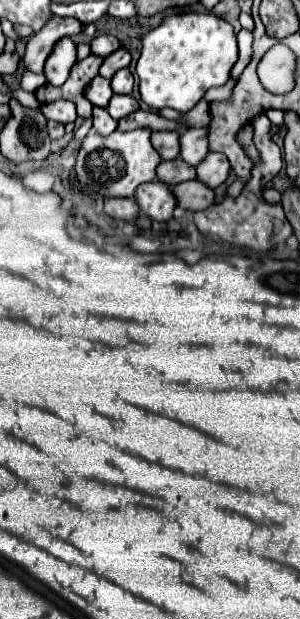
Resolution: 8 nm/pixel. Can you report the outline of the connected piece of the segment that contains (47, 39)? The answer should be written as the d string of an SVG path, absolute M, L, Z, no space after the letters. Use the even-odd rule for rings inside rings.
M53 17L39 33L31 35L25 47L23 55L23 67L33 73L43 73L43 63L49 57L53 45L65 37L65 35L77 35L81 33L81 21L77 19L63 19L63 17Z

